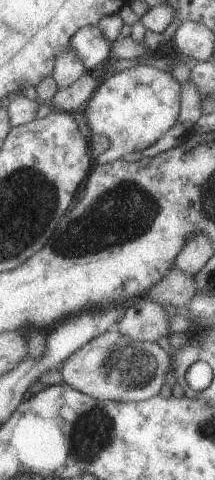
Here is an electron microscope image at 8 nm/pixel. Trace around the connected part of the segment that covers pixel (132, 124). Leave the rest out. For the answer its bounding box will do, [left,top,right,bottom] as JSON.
[83,61,179,164]

